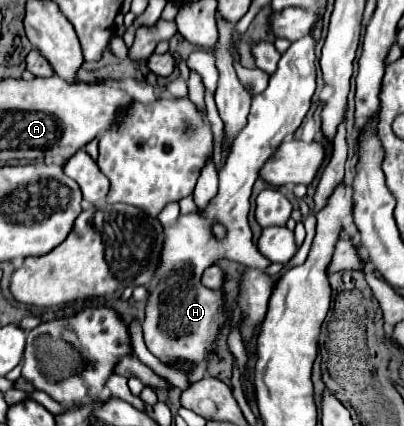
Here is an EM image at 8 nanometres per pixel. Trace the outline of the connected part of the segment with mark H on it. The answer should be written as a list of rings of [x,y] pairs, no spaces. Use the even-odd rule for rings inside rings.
[[[311,28],[311,32],[307,36],[301,36],[299,40],[295,40],[281,54],[279,68],[269,78],[267,90],[257,94],[257,96],[253,96],[247,124],[239,132],[239,136],[235,138],[225,166],[219,170],[219,192],[215,194],[215,198],[205,208],[201,208],[199,212],[191,212],[191,214],[179,216],[175,226],[163,228],[163,234],[165,234],[165,240],[163,240],[163,264],[159,266],[159,272],[155,272],[155,282],[149,280],[145,284],[149,296],[147,296],[145,322],[143,322],[145,346],[163,364],[169,364],[169,366],[191,366],[193,368],[193,366],[205,362],[209,358],[209,354],[215,350],[215,342],[217,342],[217,336],[219,336],[221,328],[229,320],[227,306],[225,306],[225,296],[219,290],[207,290],[203,286],[203,282],[201,282],[201,276],[203,276],[205,268],[213,266],[221,258],[227,258],[227,260],[261,270],[266,269],[272,263],[265,256],[261,256],[261,252],[255,248],[255,242],[253,242],[253,234],[251,234],[248,220],[251,188],[253,188],[253,184],[257,180],[259,166],[267,160],[267,156],[271,156],[275,152],[275,148],[281,144],[281,140],[287,134],[293,134],[299,128],[299,124],[303,122],[305,114],[309,112],[309,104],[311,104],[313,92],[315,92],[315,38],[313,38],[313,28]],[[213,224],[223,224],[227,234],[223,238],[217,238],[213,234],[213,230],[211,230]]]

